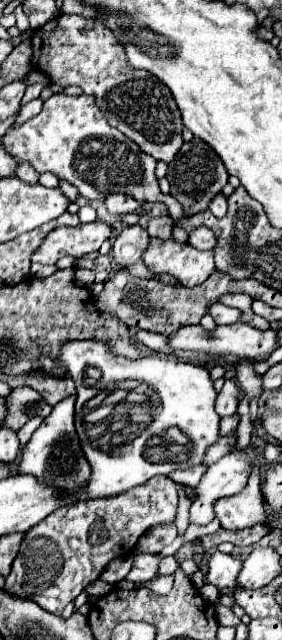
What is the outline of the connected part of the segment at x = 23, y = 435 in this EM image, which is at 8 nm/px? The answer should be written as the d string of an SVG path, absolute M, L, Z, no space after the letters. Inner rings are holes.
M32 417L20 431L18 431L18 439L20 439L20 443L22 445L26 445L28 441L30 441L30 437L32 437L32 433L40 427L40 423L42 423L42 417Z

